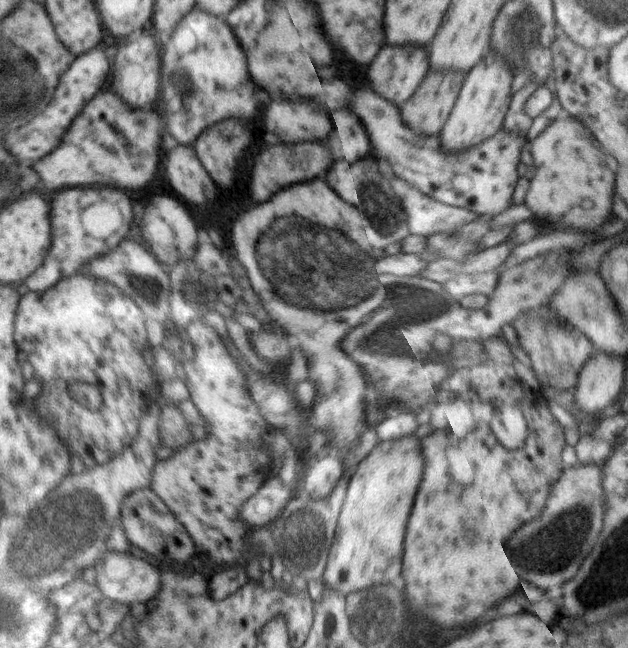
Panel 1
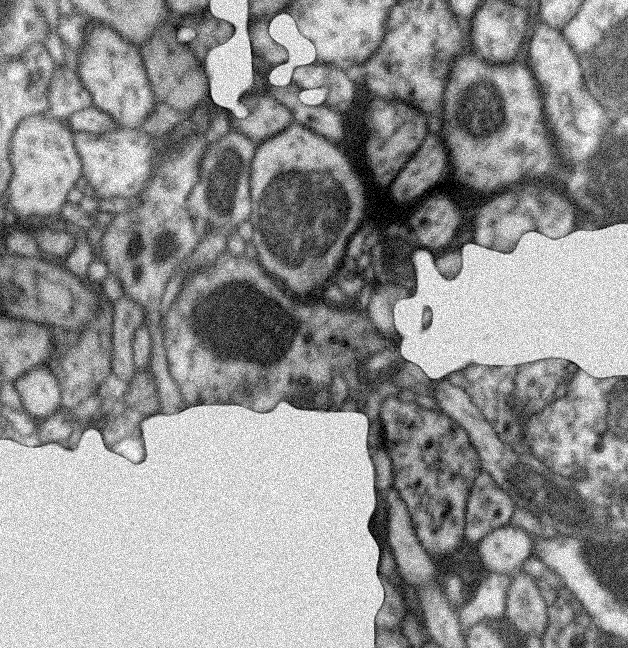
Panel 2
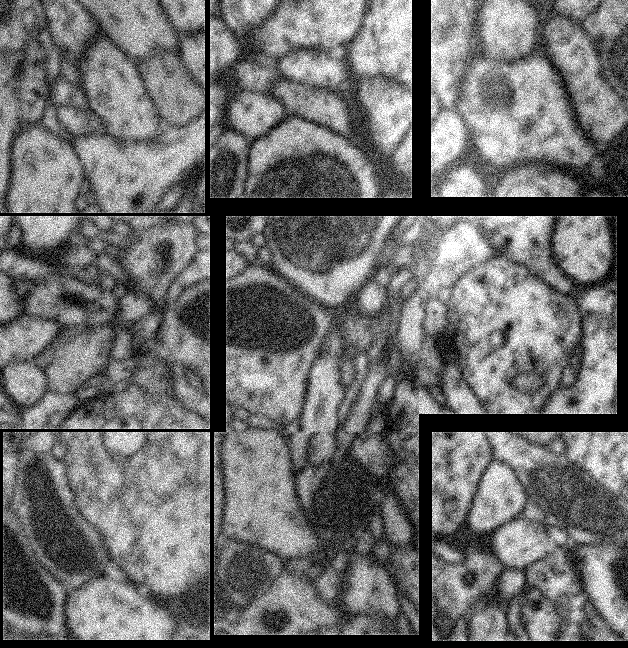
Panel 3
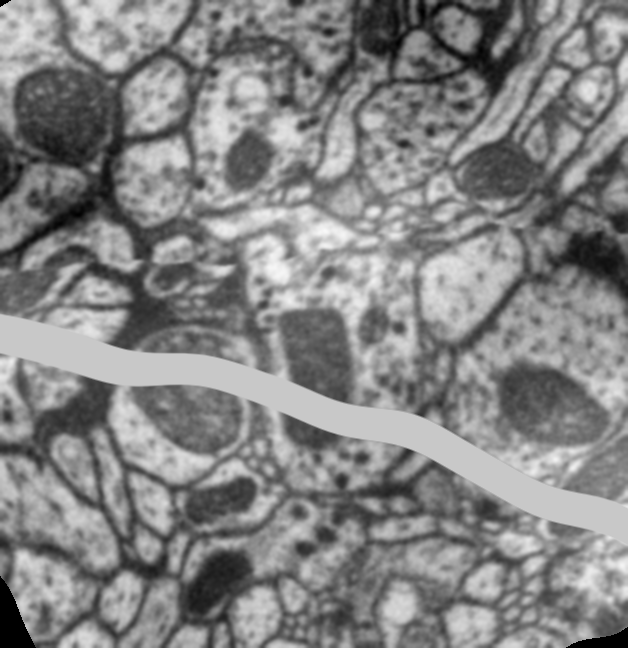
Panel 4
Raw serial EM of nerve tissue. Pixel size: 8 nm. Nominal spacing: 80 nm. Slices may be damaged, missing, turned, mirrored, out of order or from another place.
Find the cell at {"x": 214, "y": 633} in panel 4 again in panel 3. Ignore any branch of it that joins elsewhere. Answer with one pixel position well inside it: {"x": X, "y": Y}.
{"x": 78, "y": 121}

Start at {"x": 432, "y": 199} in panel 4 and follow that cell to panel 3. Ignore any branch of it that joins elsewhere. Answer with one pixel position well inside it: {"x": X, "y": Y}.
{"x": 370, "y": 449}

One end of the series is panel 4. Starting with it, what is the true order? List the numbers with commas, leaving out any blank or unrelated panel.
4, 2, 3, 1

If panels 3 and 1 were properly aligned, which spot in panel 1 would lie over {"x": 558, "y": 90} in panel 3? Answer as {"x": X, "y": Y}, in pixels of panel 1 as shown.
{"x": 92, "y": 119}

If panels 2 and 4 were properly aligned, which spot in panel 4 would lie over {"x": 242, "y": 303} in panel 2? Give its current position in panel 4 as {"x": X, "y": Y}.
{"x": 310, "y": 382}

